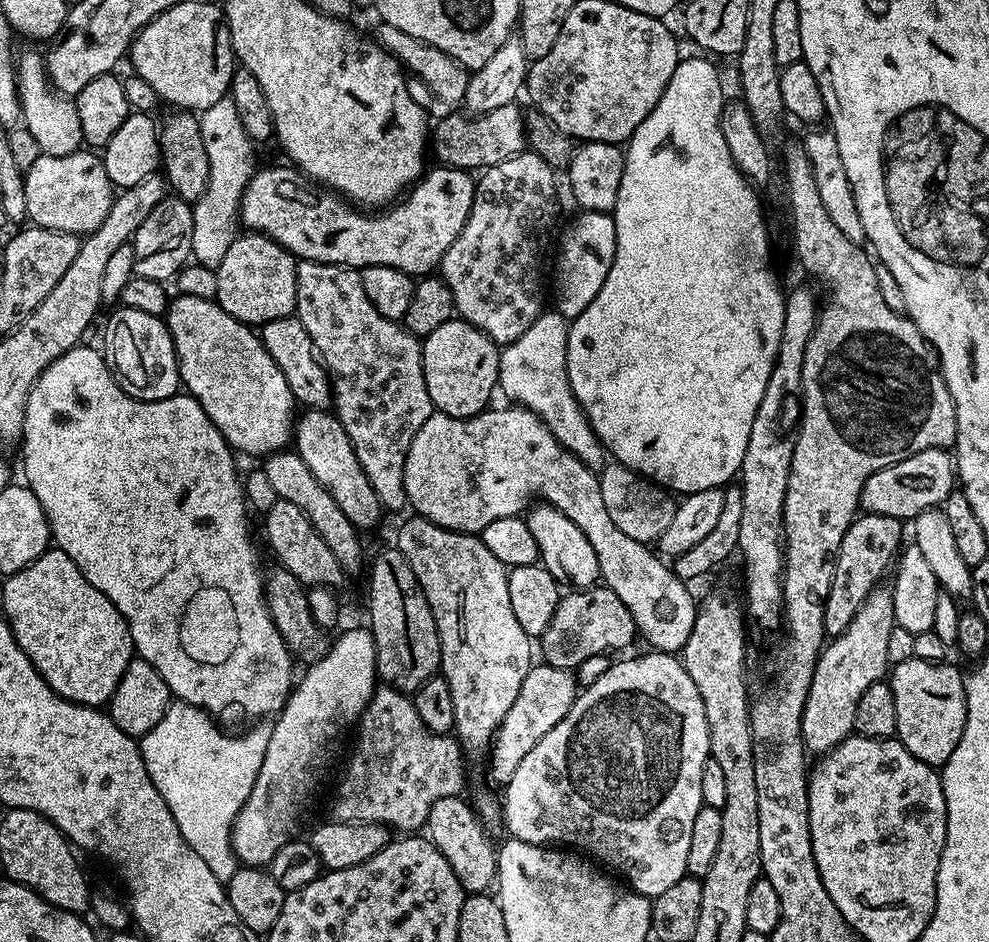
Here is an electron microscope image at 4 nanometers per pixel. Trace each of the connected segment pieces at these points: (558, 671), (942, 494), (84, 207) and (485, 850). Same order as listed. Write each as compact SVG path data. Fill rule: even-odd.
M543 662L533 663L532 669L526 674L526 682L522 682L522 690L518 690L518 698L514 698L514 706L510 706L490 745L492 776L497 780L497 785L507 784L514 770L518 770L522 758L526 758L536 743L546 738L546 734L550 734L550 730L554 730L554 726L566 718L577 695L577 677L569 669Z
M927 448L870 474L860 491L860 508L898 518L902 522L912 522L923 511L941 507L957 484L953 453L946 448Z
M81 150L65 156L41 154L23 173L23 178L26 190L27 219L35 227L87 234L98 230L98 226L102 226L106 214L110 214L110 206L114 199L114 185L112 179L106 174L103 159L95 151Z
M451 796L434 802L427 816L426 832L432 844L441 850L450 862L455 876L467 893L485 892L493 885L496 877L497 849L494 844L492 846L485 825L481 824L469 801L467 803L463 797Z

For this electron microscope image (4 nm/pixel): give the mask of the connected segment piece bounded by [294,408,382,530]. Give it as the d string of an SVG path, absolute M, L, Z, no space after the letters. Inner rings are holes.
M309 408L301 411L294 424L294 450L310 466L310 474L326 486L326 494L338 502L342 514L350 518L357 529L372 528L380 520L382 505L378 494L374 494L374 486L370 486L370 480L366 478L366 472L362 470L362 464L358 462L358 454L354 454L354 446L342 430L342 422L331 411L322 408Z

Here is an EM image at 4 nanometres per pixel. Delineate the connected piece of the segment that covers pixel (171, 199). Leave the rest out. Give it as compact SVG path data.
M168 194L146 214L130 241L135 275L168 282L184 267L191 253L191 230L194 229L192 207L193 205L181 196Z

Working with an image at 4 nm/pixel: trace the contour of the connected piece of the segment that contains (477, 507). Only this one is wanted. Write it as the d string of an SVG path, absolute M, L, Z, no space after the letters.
M508 406L512 408L496 407L489 407L487 410L478 413L477 416L471 416L465 420L462 418L450 418L446 414L433 411L432 416L426 418L426 422L422 422L422 426L416 431L414 438L410 442L410 450L406 454L406 462L404 463L404 489L408 495L408 504L412 508L411 511L415 515L423 516L425 520L434 522L443 528L448 528L452 532L480 534L483 533L486 526L490 526L490 522L494 522L498 518L520 516L537 498L543 503L554 505L558 510L562 510L562 514L566 514L566 518L570 518L570 522L574 522L574 526L578 526L578 530L582 530L582 534L586 534L586 538L590 541L590 546L594 546L594 555L598 557L598 570L600 571L600 580L603 587L614 590L614 594L618 594L618 598L622 598L622 606L626 606L626 610L630 610L630 614L636 623L637 633L642 637L642 640L644 636L645 642L648 643L647 647L657 652L683 653L686 646L686 638L690 638L690 630L694 630L694 618L696 617L696 605L698 603L697 597L692 597L692 592L688 589L691 587L685 581L678 579L675 571L669 565L667 568L663 564L665 561L649 545L622 534L622 530L618 530L618 526L614 526L614 521L611 520L610 513L607 512L606 505L602 502L599 475L589 465L583 464L573 452L562 447L558 442L558 438L554 438L554 434L550 434L548 427L529 408L519 406Z

